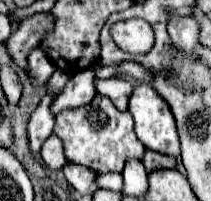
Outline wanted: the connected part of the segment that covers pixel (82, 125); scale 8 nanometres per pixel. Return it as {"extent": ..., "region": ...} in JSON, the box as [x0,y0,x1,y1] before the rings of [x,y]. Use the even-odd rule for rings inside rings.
{"extent":[54,94,146,174],"region":[[[98,94],[88,106],[62,110],[56,116],[54,134],[64,142],[64,152],[70,162],[88,166],[88,168],[96,170],[98,174],[106,174],[106,172],[114,172],[114,170],[120,172],[124,168],[126,158],[130,158],[130,156],[142,158],[142,152],[146,148],[136,138],[132,128],[134,128],[134,120],[132,120],[130,112],[120,112],[118,108],[114,108],[114,104],[110,100],[106,100]]]}

